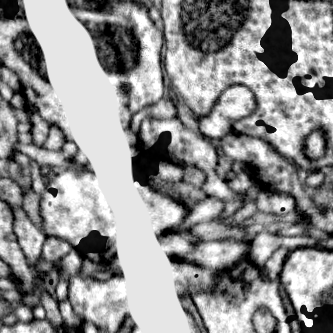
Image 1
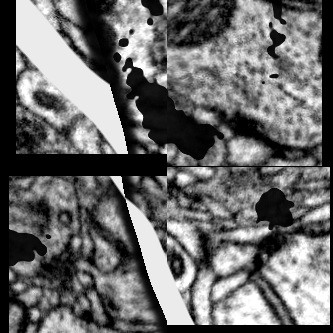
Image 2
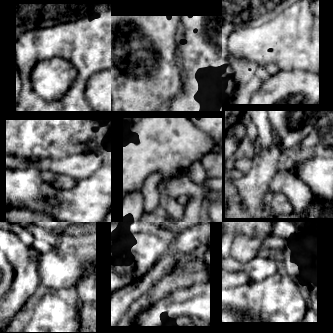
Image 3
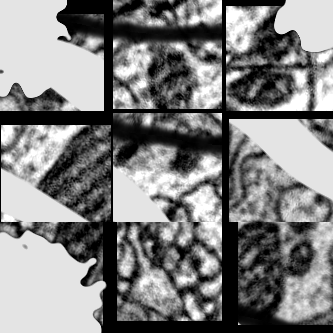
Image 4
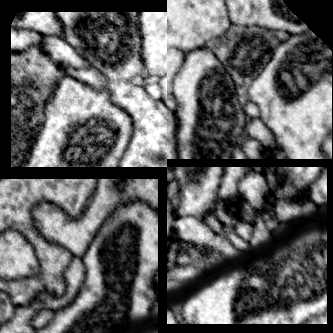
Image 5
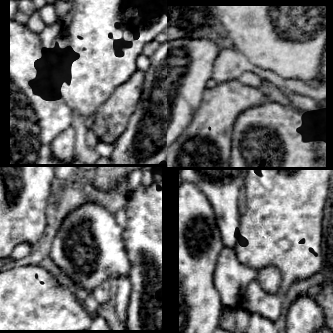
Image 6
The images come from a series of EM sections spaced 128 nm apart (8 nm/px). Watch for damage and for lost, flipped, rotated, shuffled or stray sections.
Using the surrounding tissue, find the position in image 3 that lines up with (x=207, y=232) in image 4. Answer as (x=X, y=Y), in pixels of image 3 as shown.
(x=319, y=199)

